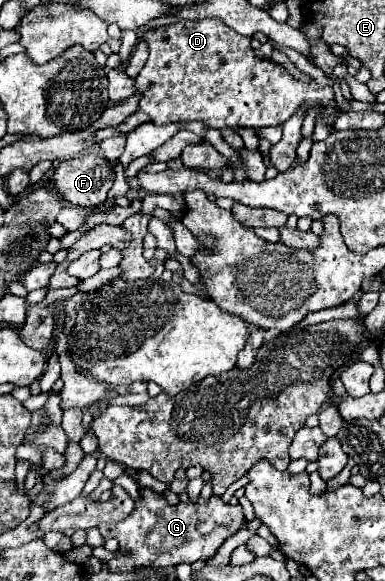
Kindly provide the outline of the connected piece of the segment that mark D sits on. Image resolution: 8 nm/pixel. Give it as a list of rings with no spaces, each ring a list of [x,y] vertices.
[[[183,20],[171,26],[161,26],[147,36],[143,36],[149,48],[149,58],[135,78],[135,92],[141,94],[139,98],[139,110],[147,112],[147,116],[155,124],[167,124],[167,122],[187,122],[187,120],[201,120],[211,128],[221,126],[239,126],[239,128],[263,128],[263,126],[281,126],[285,120],[291,118],[291,114],[301,106],[313,106],[321,104],[323,108],[319,114],[327,120],[329,126],[333,126],[335,116],[339,114],[335,106],[335,95],[332,86],[321,86],[315,81],[304,82],[295,78],[289,70],[285,70],[281,64],[275,64],[273,60],[263,60],[255,56],[255,50],[251,48],[251,38],[239,36],[237,32],[231,32],[227,24],[221,20]]]

